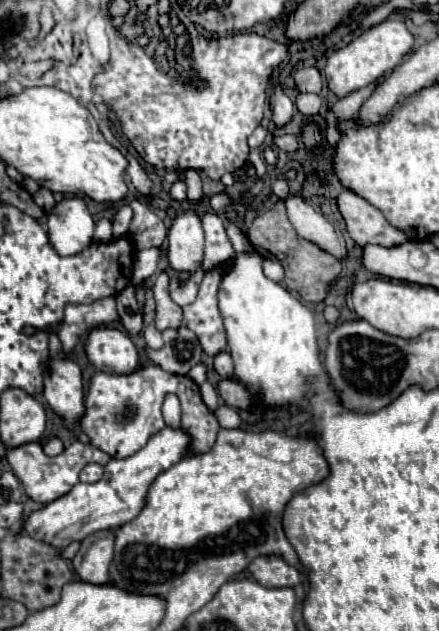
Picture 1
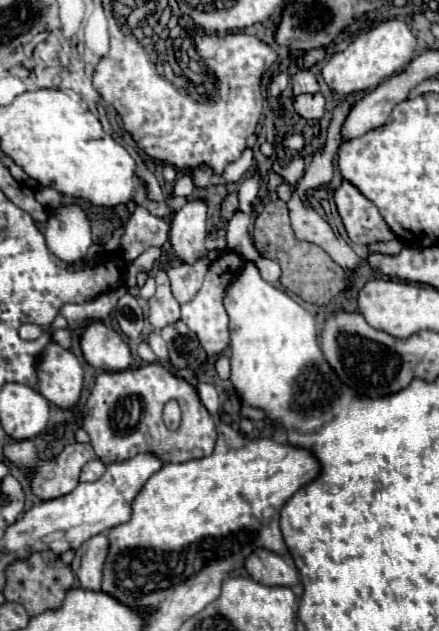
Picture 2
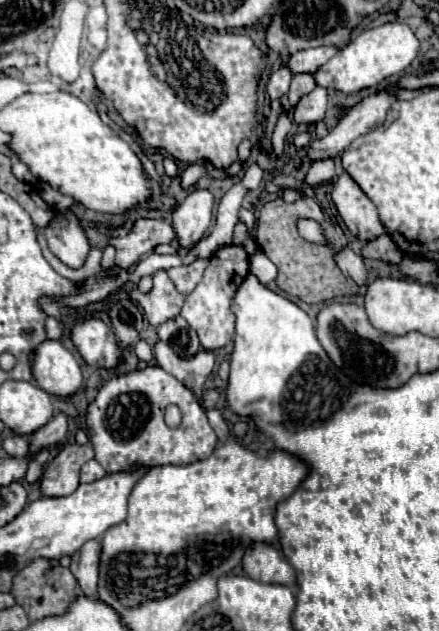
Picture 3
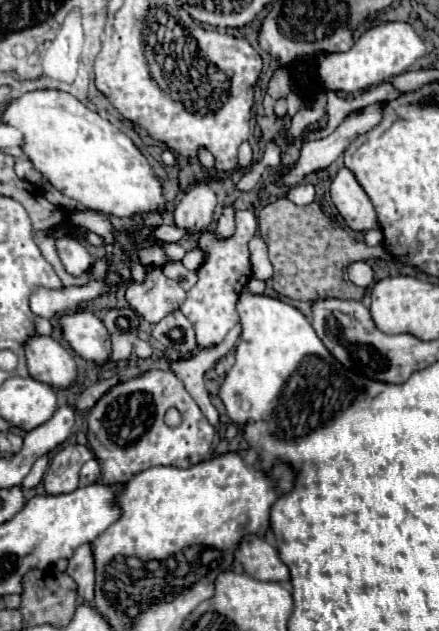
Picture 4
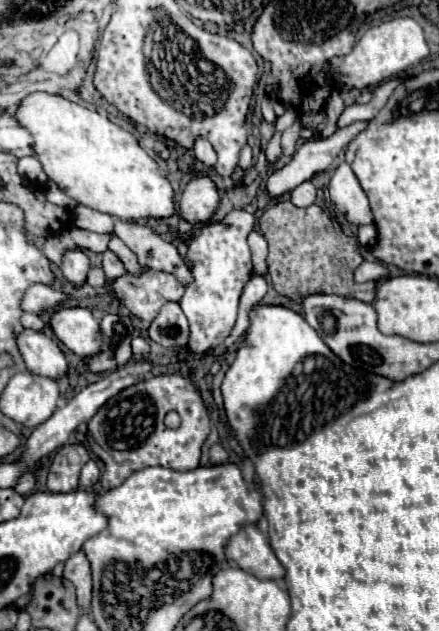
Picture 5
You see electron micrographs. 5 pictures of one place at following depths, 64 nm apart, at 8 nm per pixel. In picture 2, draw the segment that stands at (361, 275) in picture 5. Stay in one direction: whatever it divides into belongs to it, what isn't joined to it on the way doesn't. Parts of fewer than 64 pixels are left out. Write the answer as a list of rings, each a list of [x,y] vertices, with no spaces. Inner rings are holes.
[[[294,194],[288,202],[288,210],[290,210],[292,228],[294,228],[294,234],[298,240],[320,246],[344,270],[356,268],[356,264],[358,264],[356,252],[344,242],[344,238],[340,234],[336,234],[330,228],[330,224],[312,206],[306,206],[300,200],[300,196]]]

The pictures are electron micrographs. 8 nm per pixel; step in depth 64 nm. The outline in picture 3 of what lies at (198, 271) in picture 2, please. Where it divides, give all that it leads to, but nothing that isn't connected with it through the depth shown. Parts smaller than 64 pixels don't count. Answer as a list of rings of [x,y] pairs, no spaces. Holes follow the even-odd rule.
[[[198,258],[196,262],[188,264],[188,266],[180,266],[180,268],[170,268],[168,276],[170,280],[176,284],[176,290],[184,296],[188,296],[196,284],[200,284],[204,270],[208,266],[208,258]]]

